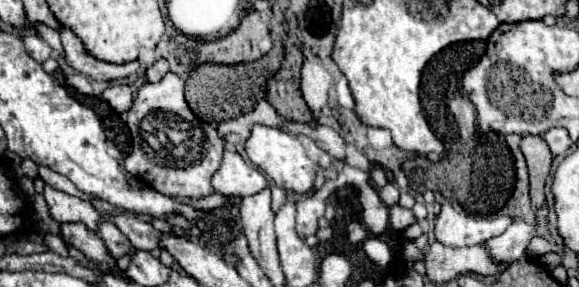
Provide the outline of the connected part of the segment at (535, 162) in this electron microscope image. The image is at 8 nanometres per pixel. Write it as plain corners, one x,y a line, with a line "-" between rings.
525,135
521,139
521,149
529,167
531,183
531,201
539,209
545,205
545,181
551,171
553,155
541,135

